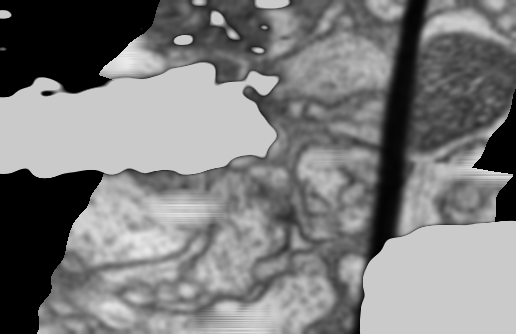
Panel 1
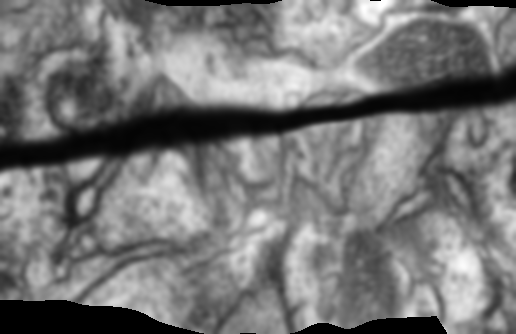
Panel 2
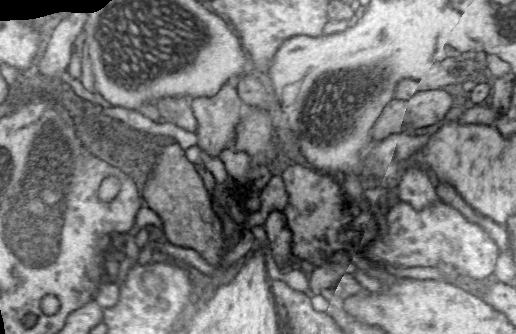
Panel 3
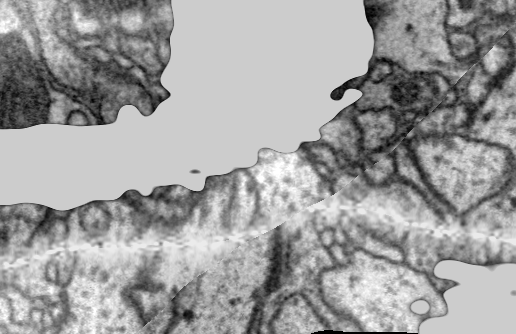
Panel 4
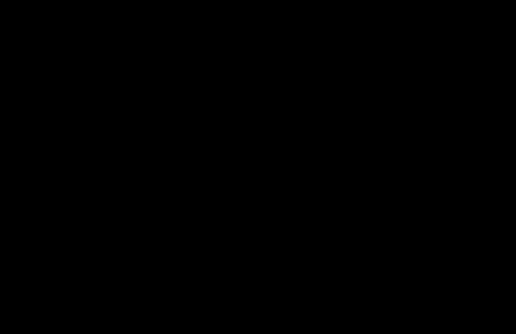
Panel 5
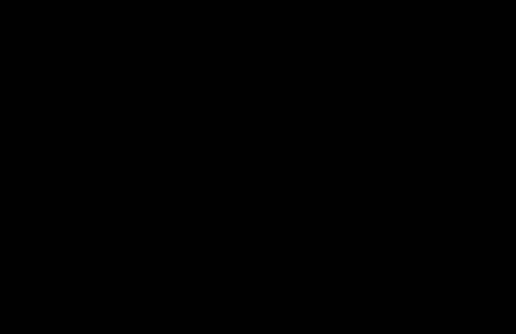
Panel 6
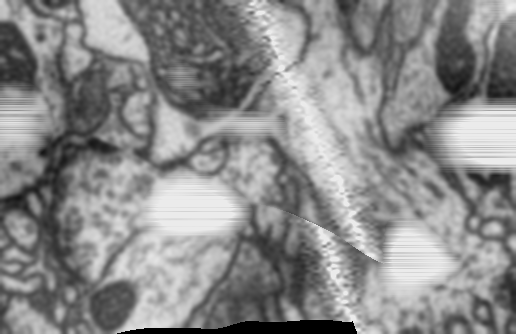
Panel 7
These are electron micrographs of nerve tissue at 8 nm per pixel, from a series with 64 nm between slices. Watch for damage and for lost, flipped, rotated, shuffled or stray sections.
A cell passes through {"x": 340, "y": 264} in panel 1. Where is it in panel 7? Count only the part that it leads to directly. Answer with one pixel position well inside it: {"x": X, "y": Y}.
{"x": 135, "y": 114}

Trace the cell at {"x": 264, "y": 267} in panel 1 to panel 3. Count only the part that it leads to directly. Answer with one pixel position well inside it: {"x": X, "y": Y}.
{"x": 413, "y": 188}

